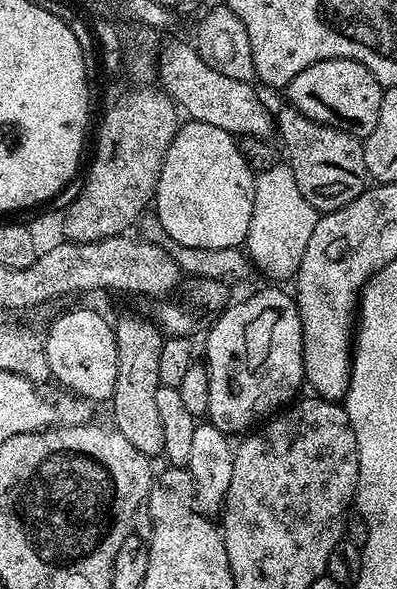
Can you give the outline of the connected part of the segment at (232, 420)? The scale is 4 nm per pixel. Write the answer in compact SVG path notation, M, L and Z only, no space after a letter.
M266 288L234 305L227 305L214 321L204 346L204 365L210 376L206 416L214 427L228 436L235 436L255 427L258 420L263 421L300 392L300 386L305 383L303 325L300 324L297 301L293 295L276 288Z

